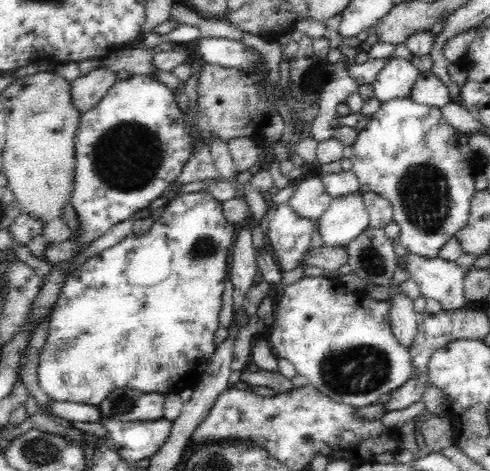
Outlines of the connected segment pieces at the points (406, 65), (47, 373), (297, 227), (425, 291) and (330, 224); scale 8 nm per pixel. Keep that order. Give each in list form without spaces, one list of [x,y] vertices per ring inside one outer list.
[[[391,58],[371,82],[374,95],[380,103],[394,98],[411,98],[412,86],[421,72],[406,59]]]
[[[188,192],[180,194],[165,205],[161,216],[154,221],[152,227],[142,235],[130,234],[113,248],[108,248],[100,254],[86,260],[81,267],[68,273],[61,288],[61,293],[50,314],[49,333],[39,354],[37,377],[40,389],[56,402],[72,402],[99,406],[102,400],[118,388],[132,388],[139,392],[158,392],[164,394],[179,394],[186,389],[195,389],[201,374],[210,364],[215,351],[215,332],[218,330],[218,314],[222,308],[222,292],[226,277],[229,276],[230,256],[236,238],[236,226],[224,216],[222,203],[208,192]]]
[[[288,203],[270,206],[265,220],[268,223],[267,247],[276,258],[282,271],[294,270],[302,263],[304,254],[311,249],[313,220],[298,216]]]
[[[408,253],[406,257],[399,258],[399,265],[403,265],[409,272],[410,279],[418,283],[421,296],[438,300],[441,310],[456,311],[471,308],[473,302],[468,301],[464,295],[464,277],[467,270],[456,262],[449,262],[442,258],[426,259]]]
[[[358,191],[348,194],[348,196],[332,198],[328,208],[325,208],[319,218],[319,232],[324,240],[324,246],[327,248],[347,246],[356,236],[368,228],[369,210],[362,196],[363,194]]]

